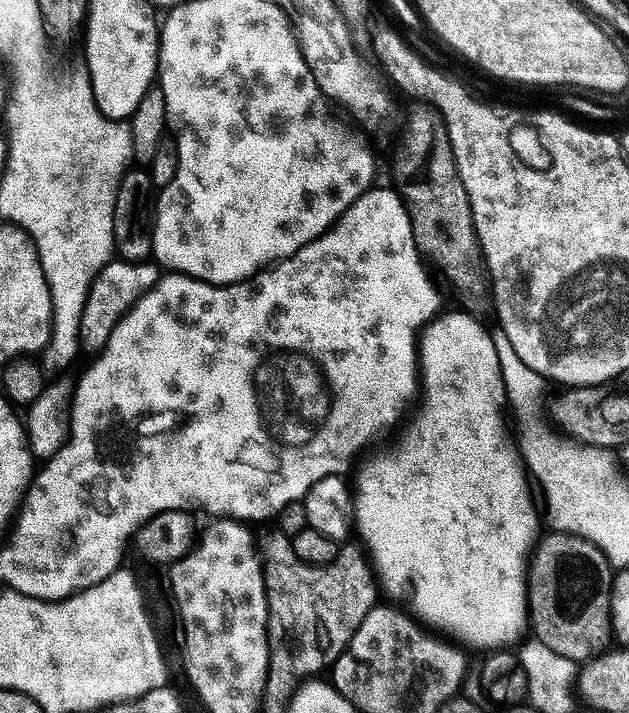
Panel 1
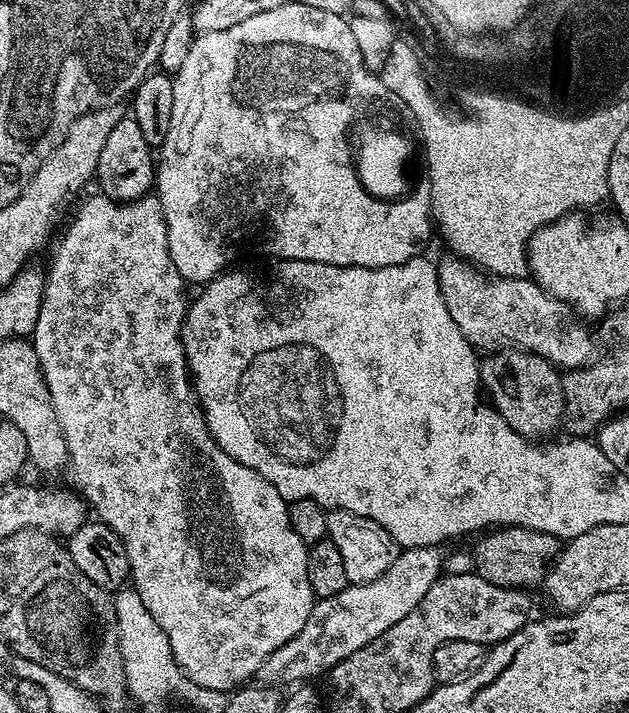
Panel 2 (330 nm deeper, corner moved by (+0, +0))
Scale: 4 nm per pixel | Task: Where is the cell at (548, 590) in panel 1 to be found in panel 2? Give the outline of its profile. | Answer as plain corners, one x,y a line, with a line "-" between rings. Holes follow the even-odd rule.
500,526
488,530
479,537
476,548
471,549
476,563
475,575
482,577
499,588
519,588
532,590
546,575
550,561
559,553
562,544
555,536
545,532
532,532
528,528

